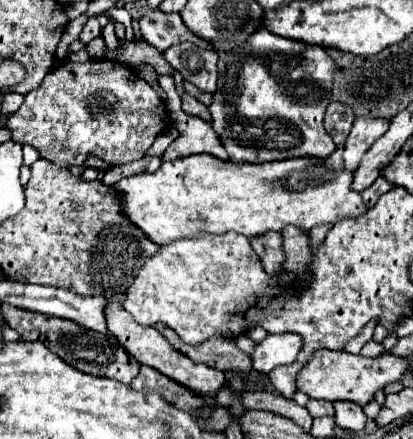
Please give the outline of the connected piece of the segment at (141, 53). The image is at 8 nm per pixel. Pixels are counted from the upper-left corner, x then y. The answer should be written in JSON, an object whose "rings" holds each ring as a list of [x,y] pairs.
{"rings":[[[131,40],[131,42],[127,42],[123,56],[125,56],[133,66],[137,66],[139,62],[145,62],[145,64],[153,66],[159,76],[163,76],[163,74],[173,76],[173,72],[175,72],[175,70],[165,62],[163,54],[157,52],[157,50],[155,50],[151,44],[147,44],[145,40],[141,40],[141,42]]]}

